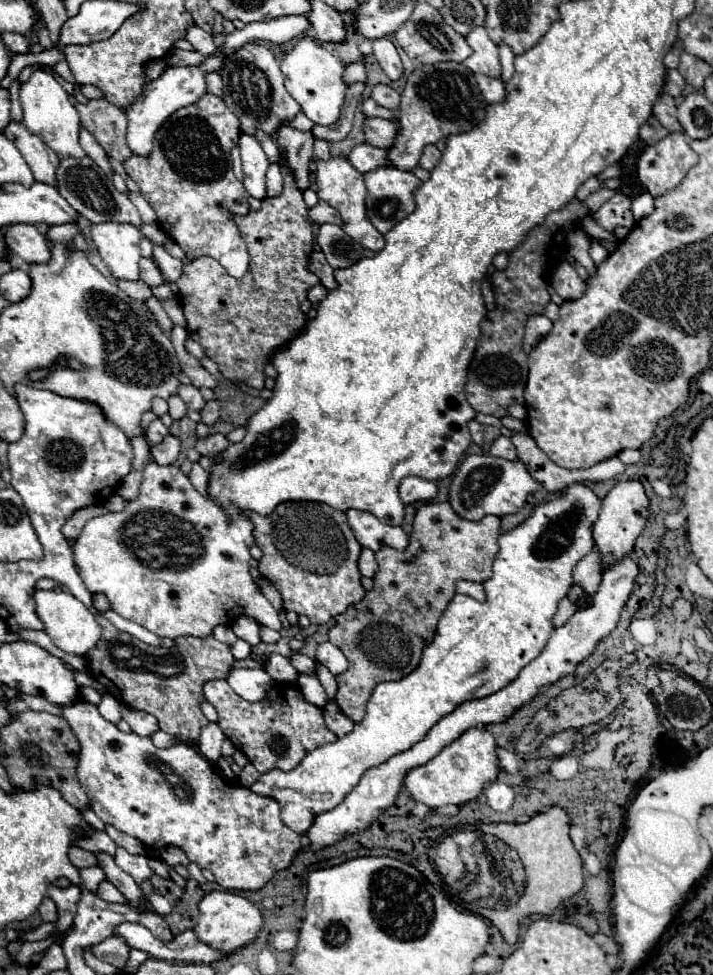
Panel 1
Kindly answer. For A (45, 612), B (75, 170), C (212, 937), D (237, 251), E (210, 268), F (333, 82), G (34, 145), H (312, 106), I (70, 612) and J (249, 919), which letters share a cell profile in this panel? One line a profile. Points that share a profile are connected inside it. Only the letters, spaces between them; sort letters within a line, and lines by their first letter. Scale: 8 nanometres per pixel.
A I
B
C J
D
E
F H
G

